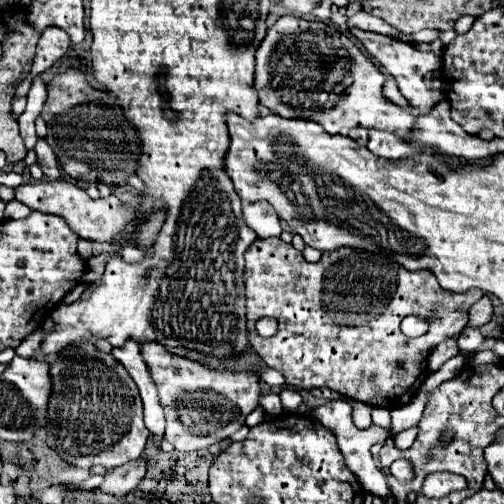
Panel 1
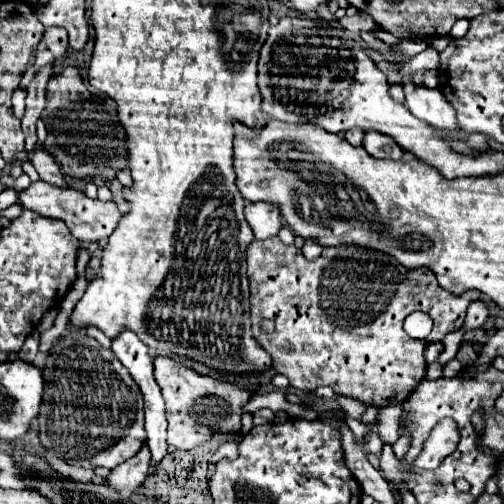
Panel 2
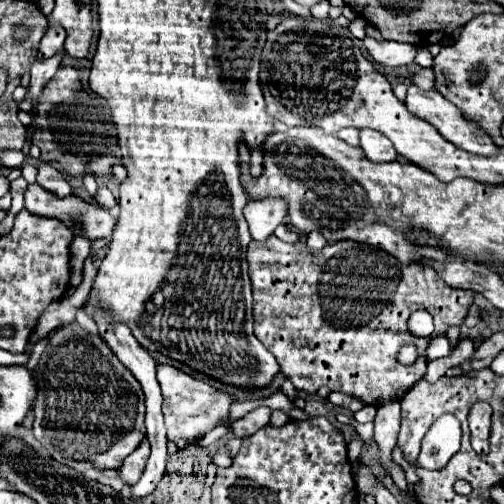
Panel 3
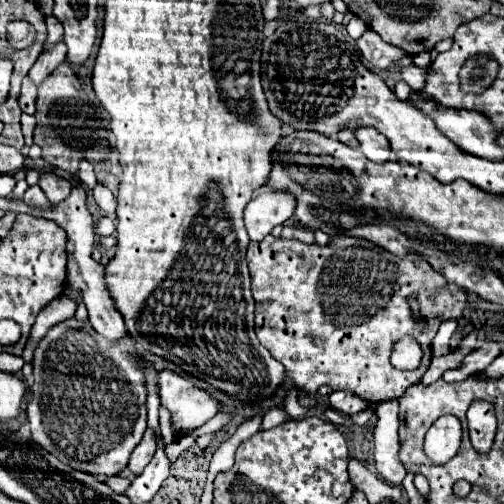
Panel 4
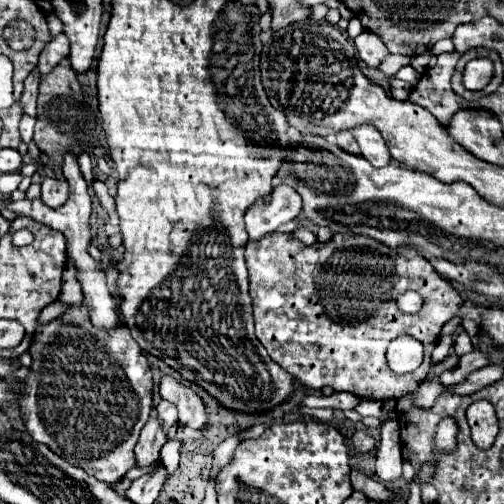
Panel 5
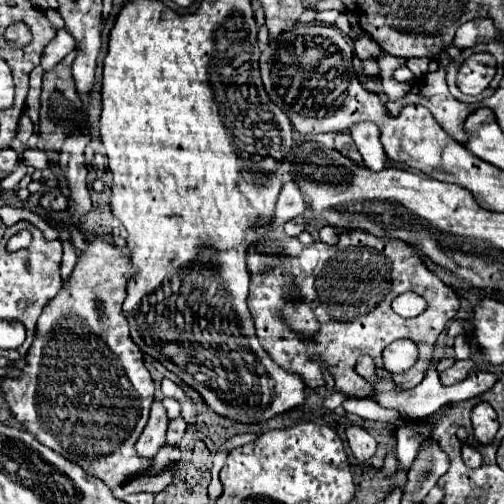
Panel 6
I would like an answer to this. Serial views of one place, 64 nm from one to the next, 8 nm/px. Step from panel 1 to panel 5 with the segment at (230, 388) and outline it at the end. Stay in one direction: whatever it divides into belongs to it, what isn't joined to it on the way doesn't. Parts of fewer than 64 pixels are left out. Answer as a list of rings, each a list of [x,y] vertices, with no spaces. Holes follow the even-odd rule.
[[[164,376],[160,380],[160,396],[178,408],[178,422],[182,426],[198,430],[206,424],[206,404],[190,386],[178,382],[172,376]]]

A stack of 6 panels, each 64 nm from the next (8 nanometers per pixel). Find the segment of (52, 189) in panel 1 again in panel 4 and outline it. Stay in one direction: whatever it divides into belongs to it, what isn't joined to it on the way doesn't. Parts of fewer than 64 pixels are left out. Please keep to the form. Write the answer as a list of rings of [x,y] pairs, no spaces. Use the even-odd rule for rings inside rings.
[[[36,184],[36,186],[30,186],[24,194],[24,202],[30,206],[30,208],[50,208],[50,200],[44,196],[42,188]],[[108,216],[96,218],[92,226],[94,226],[94,234],[96,234],[96,236],[110,236],[110,234],[114,232],[114,222],[112,222]]]

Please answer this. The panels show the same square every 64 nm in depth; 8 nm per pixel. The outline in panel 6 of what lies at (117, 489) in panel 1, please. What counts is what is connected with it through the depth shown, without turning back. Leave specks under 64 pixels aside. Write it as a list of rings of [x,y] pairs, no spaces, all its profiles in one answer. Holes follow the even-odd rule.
[[[154,402],[150,410],[150,420],[140,440],[136,442],[136,452],[142,458],[154,458],[160,452],[160,448],[166,444],[166,428],[168,428],[166,410],[160,402]]]

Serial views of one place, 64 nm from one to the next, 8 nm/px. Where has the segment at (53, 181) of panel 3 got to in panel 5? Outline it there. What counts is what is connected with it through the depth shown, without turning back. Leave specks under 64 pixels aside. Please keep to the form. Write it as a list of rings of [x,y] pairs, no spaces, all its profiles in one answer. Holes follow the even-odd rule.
[[[44,178],[42,180],[42,202],[46,206],[60,206],[68,200],[68,182],[58,180],[58,178]]]

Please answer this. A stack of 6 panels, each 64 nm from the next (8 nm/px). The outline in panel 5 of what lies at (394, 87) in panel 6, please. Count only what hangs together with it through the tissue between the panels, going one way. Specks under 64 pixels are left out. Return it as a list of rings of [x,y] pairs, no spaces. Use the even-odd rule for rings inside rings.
[[[392,80],[392,96],[394,96],[396,100],[408,100],[408,98],[410,98],[410,92],[412,92],[412,88],[410,88],[406,82],[402,82],[402,80]]]

